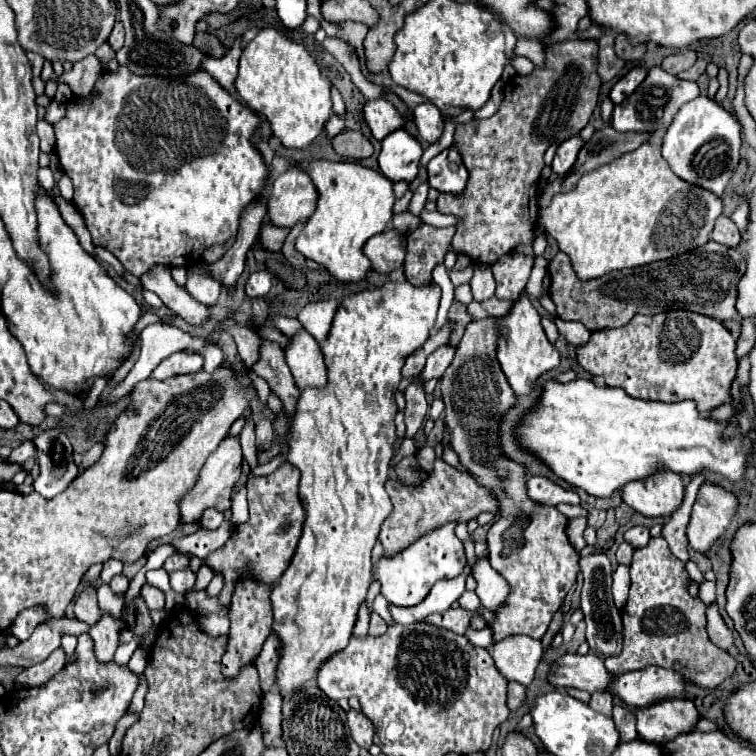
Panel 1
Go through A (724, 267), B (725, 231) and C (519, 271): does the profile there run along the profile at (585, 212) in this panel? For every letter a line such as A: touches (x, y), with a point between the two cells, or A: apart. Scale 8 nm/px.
A: touches (624, 268)
B: touches (714, 225)
C: apart

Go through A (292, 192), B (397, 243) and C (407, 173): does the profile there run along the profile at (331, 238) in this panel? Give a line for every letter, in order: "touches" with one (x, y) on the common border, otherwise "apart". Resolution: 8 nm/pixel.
A: touches (314, 185)
B: touches (367, 241)
C: touches (386, 176)

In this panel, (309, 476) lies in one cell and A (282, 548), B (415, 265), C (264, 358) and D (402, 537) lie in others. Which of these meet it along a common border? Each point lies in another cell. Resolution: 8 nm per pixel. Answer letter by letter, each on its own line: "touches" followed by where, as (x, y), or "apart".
A: touches (304, 520)
B: touches (416, 284)
C: touches (296, 405)
D: touches (391, 504)

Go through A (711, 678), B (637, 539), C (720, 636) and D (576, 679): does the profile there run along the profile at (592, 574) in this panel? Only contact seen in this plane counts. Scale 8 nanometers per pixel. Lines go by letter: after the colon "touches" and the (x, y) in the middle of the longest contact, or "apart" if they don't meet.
A: touches (621, 638)
B: apart
C: apart
D: touches (597, 653)

